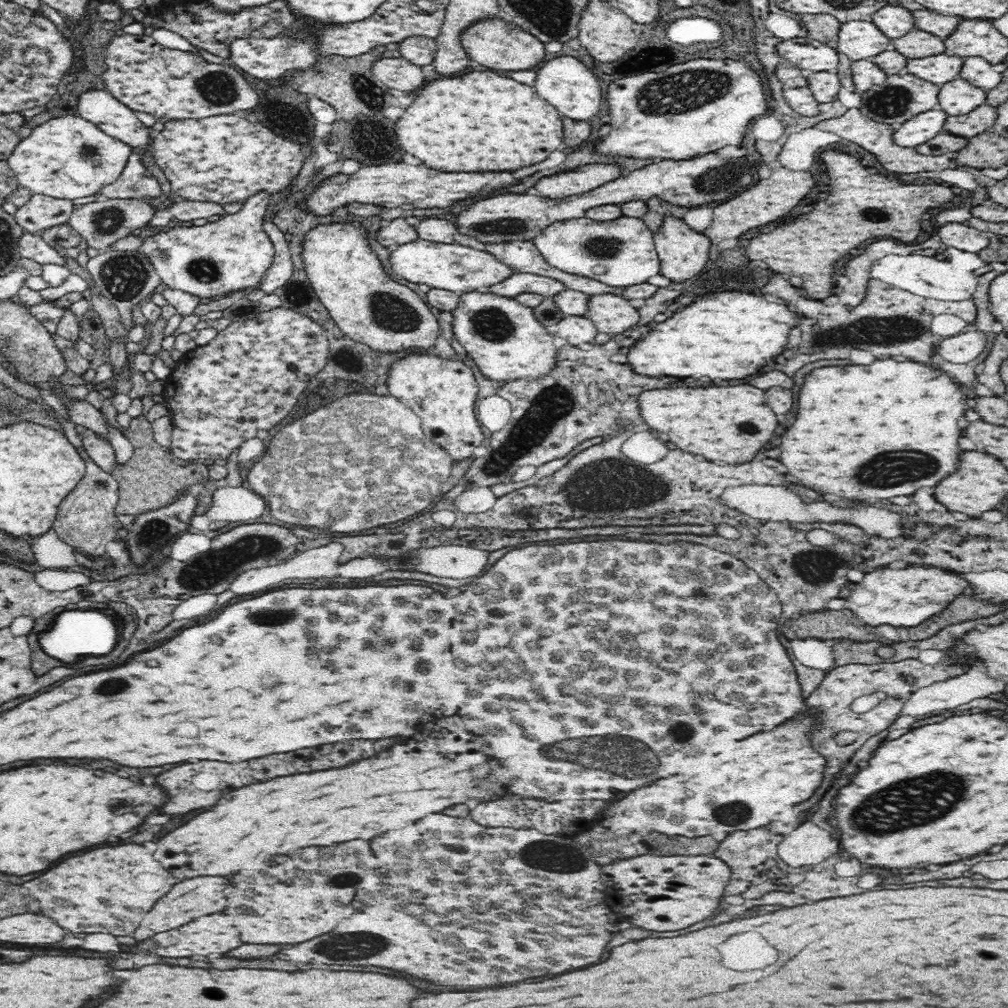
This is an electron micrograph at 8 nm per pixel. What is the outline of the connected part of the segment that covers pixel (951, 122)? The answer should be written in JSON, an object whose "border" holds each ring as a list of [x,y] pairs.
{"border":[[[984,103],[964,116],[946,117],[943,132],[969,139],[986,130],[991,130],[997,120],[997,110]]]}

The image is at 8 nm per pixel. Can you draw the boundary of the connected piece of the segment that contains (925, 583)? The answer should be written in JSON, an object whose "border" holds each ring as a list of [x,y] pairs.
{"border":[[[910,565],[905,568],[892,569],[879,567],[864,576],[854,588],[841,592],[844,608],[852,610],[854,615],[862,618],[870,626],[890,624],[890,626],[916,626],[928,620],[934,614],[942,612],[959,594],[969,592],[968,580],[952,574],[949,569],[937,566]]]}

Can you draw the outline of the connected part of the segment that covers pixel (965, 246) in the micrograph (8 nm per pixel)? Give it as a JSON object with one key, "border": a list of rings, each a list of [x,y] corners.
{"border":[[[949,222],[938,230],[938,236],[948,247],[978,253],[988,246],[990,234],[965,223]]]}

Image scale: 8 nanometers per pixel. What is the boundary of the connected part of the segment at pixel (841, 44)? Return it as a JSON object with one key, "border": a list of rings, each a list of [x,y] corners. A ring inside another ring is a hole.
{"border":[[[850,21],[840,27],[837,51],[854,62],[870,59],[874,55],[889,50],[889,39],[873,22]]]}

